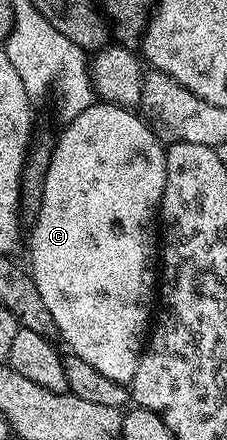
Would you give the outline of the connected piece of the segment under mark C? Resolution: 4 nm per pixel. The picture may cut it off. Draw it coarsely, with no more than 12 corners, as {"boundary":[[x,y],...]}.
{"boundary":[[109,103],[53,142],[30,265],[71,354],[129,386],[166,149]]}

